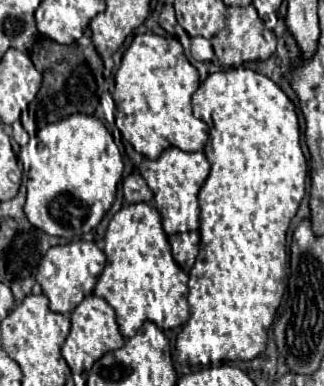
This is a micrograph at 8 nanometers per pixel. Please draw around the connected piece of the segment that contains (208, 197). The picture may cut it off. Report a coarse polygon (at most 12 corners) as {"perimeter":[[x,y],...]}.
{"perimeter":[[208,75],[178,361],[266,349],[308,161],[266,75]]}

